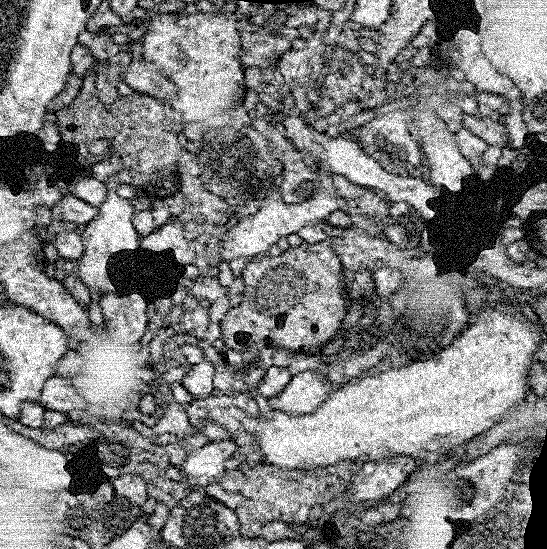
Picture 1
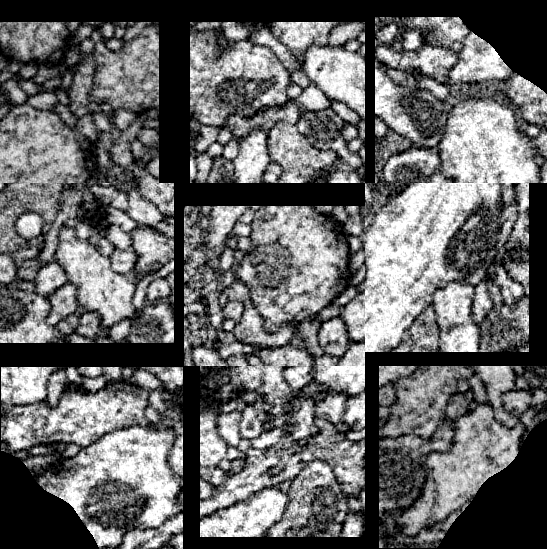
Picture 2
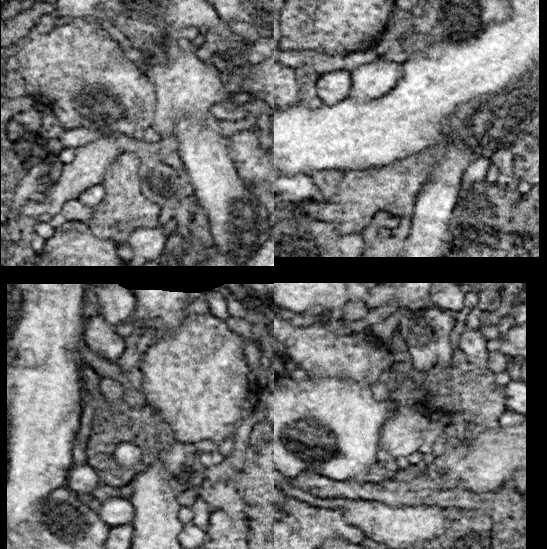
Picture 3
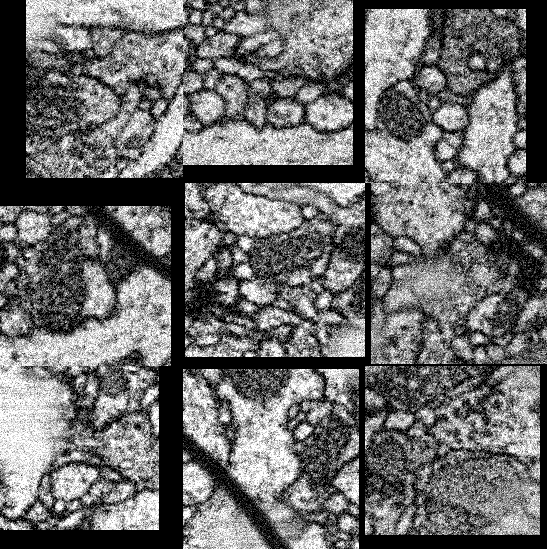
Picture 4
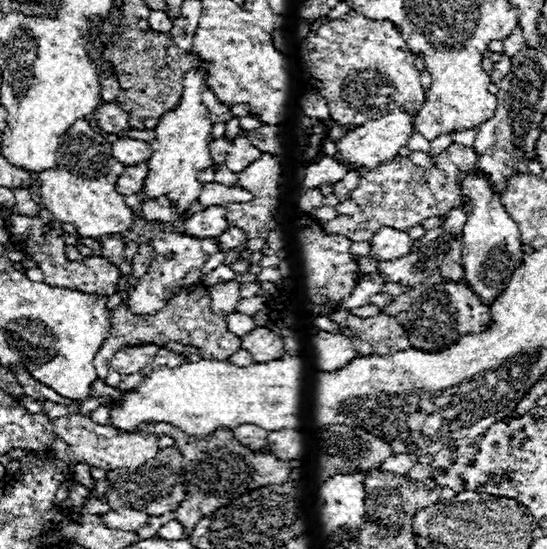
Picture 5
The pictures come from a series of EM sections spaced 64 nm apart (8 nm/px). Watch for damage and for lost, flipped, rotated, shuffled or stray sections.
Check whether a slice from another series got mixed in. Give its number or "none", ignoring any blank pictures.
none

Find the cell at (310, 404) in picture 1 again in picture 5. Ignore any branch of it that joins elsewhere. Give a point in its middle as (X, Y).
(326, 352)

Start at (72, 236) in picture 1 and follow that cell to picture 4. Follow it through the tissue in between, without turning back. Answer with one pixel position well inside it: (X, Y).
(459, 180)

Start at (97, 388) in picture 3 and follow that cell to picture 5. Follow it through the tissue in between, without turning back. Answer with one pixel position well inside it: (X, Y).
(151, 67)

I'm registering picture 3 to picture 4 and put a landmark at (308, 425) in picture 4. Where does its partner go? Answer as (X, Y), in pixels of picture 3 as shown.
(211, 43)

